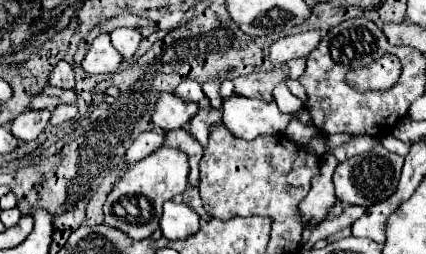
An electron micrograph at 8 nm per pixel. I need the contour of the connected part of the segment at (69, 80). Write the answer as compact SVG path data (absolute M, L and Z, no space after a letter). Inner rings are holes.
M60 61L60 63L54 67L52 75L50 75L50 83L52 83L54 87L74 89L76 79L74 79L74 69L72 69L72 65L66 63L66 61Z

